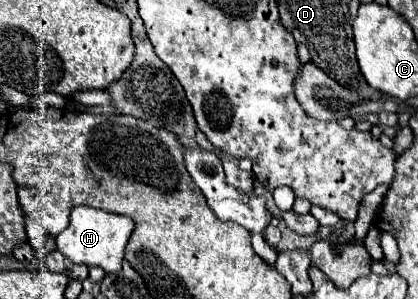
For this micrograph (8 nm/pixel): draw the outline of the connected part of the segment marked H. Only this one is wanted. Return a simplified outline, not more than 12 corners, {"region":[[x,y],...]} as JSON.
{"region":[[70,211],[56,249],[116,273],[134,231],[126,215]]}

